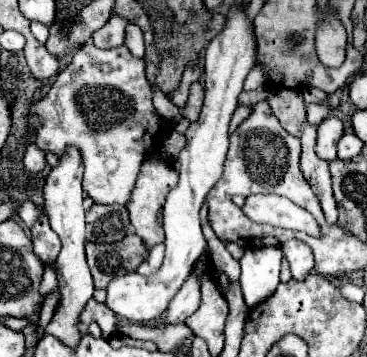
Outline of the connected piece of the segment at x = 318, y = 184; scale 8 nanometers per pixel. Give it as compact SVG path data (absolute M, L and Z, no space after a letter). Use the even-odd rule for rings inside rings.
M306 124L300 140L302 140L300 166L304 170L304 176L308 178L316 196L320 198L320 204L322 204L322 210L324 210L328 222L336 222L338 210L336 210L336 202L332 196L332 180L330 180L328 162L316 156L316 126Z

